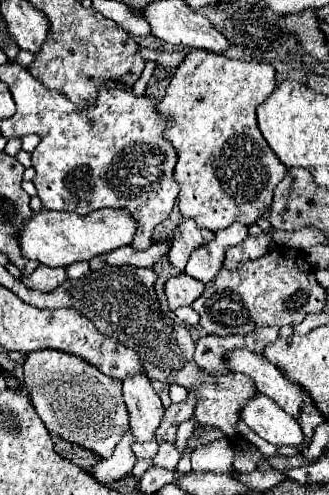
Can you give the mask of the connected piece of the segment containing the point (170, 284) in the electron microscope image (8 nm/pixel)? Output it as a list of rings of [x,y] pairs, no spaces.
[[[177,273],[169,277],[169,281],[165,283],[165,295],[171,311],[183,305],[191,305],[203,291],[205,291],[205,285],[197,279],[191,279],[191,275],[187,273]]]

